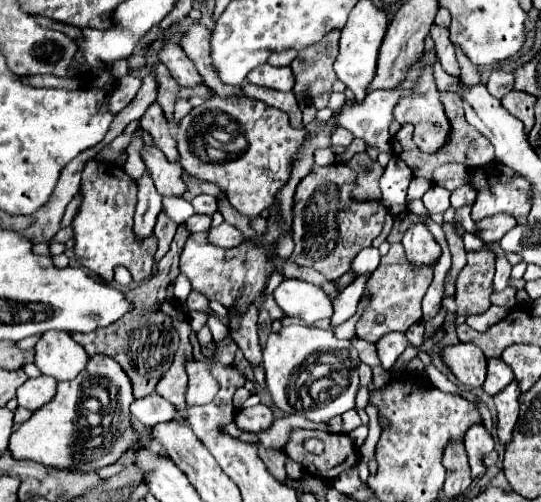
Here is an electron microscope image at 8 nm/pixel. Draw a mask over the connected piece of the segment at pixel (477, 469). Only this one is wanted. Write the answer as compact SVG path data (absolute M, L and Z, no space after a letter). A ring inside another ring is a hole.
M472 425L472 429L468 429L468 433L464 437L464 445L466 445L466 453L468 453L472 479L476 479L486 471L482 457L486 457L494 449L492 435L484 429L484 425Z

